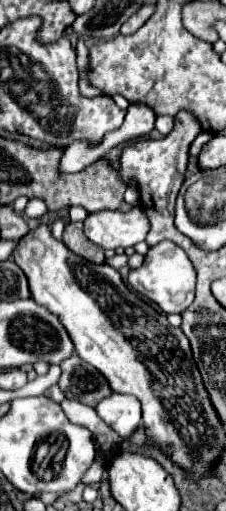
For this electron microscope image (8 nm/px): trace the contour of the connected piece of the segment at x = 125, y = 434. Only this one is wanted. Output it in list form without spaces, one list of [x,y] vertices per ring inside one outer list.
[[[111,394],[95,406],[95,412],[121,438],[129,438],[129,434],[133,434],[133,428],[141,424],[141,404],[135,396]]]

